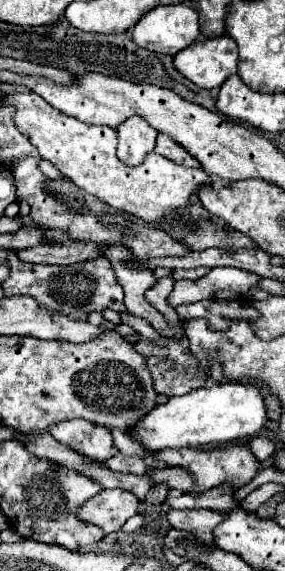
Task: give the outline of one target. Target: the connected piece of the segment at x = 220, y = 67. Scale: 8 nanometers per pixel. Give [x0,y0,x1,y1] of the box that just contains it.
[174,34,238,88]

